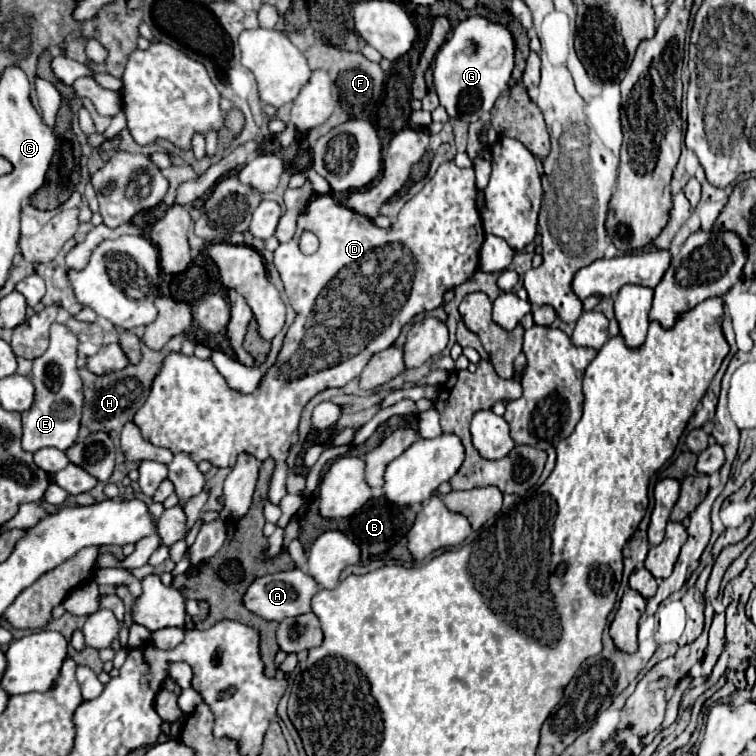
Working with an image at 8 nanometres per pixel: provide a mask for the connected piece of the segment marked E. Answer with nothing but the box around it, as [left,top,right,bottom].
[22,324,82,452]

